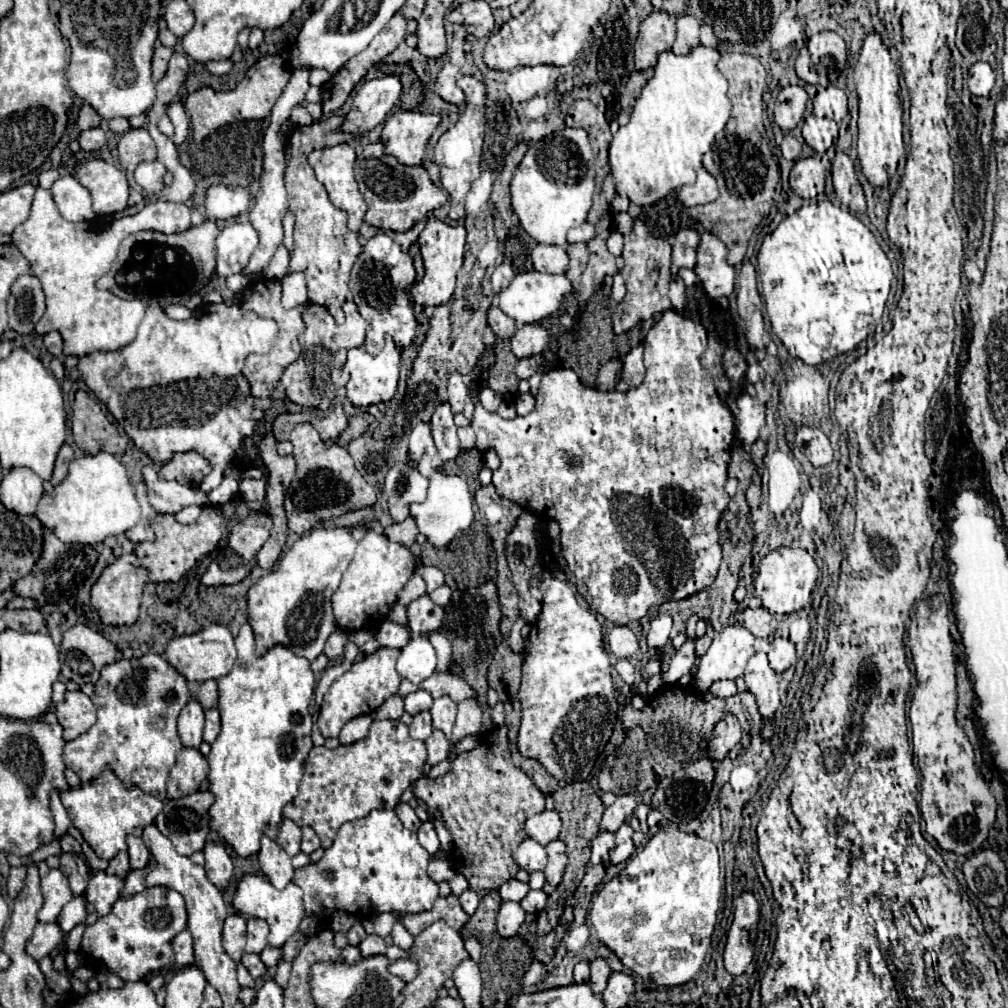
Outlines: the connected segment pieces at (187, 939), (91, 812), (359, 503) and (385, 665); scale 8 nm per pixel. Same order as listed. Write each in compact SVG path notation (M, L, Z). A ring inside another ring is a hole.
M182 930L174 940L172 940L172 948L176 954L176 962L180 966L190 966L194 964L194 948L192 948L192 936L188 930Z
M104 768L94 780L82 782L78 788L60 790L60 800L68 810L72 824L80 830L96 856L104 860L112 860L118 852L126 852L126 838L142 836L144 828L150 826L164 808L162 800L142 792L138 786L126 788L110 768Z
M298 424L290 434L290 442L294 444L292 454L296 458L296 476L286 496L284 508L288 514L288 528L292 532L302 534L330 518L372 506L376 502L374 488L366 484L362 474L356 470L354 460L348 456L346 448L338 444L324 446L312 424Z
M378 648L372 654L362 656L358 662L352 664L348 672L344 672L338 680L332 682L330 690L324 694L324 702L318 714L318 728L324 738L338 738L342 726L362 714L372 714L378 706L382 706L390 696L398 694L398 686L402 676L396 672L396 658L398 648Z

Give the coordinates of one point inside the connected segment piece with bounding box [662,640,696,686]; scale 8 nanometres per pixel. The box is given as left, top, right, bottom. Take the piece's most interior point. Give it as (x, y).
(684, 660)

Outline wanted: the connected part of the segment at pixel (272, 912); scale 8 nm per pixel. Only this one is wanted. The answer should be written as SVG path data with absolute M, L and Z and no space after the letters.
M258 874L242 876L242 880L238 882L238 886L234 890L232 906L240 914L246 914L248 918L262 918L262 920L266 920L268 926L270 926L268 944L274 946L274 948L282 946L298 930L298 924L300 924L300 920L304 916L302 892L300 892L300 888L296 884L288 884L284 890L278 890L264 876L258 876Z

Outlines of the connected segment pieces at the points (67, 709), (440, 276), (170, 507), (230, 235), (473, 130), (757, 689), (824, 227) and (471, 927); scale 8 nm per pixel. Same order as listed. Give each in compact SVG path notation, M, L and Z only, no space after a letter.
M66 692L66 700L56 704L56 716L64 728L64 740L74 740L96 724L96 708L84 692Z
M430 216L422 234L420 234L420 252L424 258L426 274L424 278L412 286L412 300L420 306L438 306L446 304L456 288L456 272L462 268L462 254L464 254L464 242L466 242L466 230L464 224L444 224L442 220Z
M146 466L142 470L144 482L148 486L148 502L156 512L162 514L176 514L186 506L208 506L210 500L200 488L192 486L182 486L174 480L164 480L156 474L154 468Z
M232 222L216 238L216 274L226 278L242 272L254 248L258 246L258 232L250 222Z
M462 76L458 80L458 86L462 88L462 92L466 94L466 108L460 116L460 120L456 122L454 128L446 130L436 148L434 148L434 160L440 168L440 182L442 186L448 190L450 194L450 220L464 220L466 218L466 210L464 210L464 198L472 186L472 182L480 176L480 156L482 156L482 142L484 142L485 134L485 98L486 86L476 80L474 76Z
M756 652L746 666L744 680L748 690L756 696L760 714L764 718L772 718L780 700L778 700L778 674L768 666L768 658L764 652Z
M822 200L786 216L778 228L764 238L758 252L758 276L772 332L782 340L790 356L814 366L850 352L860 342L874 336L890 294L894 272L888 256L874 240L874 234L850 212L834 206L830 200Z
M498 890L488 892L480 900L480 906L474 912L474 916L462 928L462 936L464 938L476 936L480 940L480 944L482 944L480 970L482 970L482 980L484 980L484 988L482 988L482 1002L484 1002L484 1006L504 1004L506 1000L514 998L520 992L522 978L524 978L526 970L532 964L530 948L526 946L526 942L522 938L502 938L502 936L498 936L498 932L496 932L496 916L498 916L500 904L502 904L502 898L500 898Z

